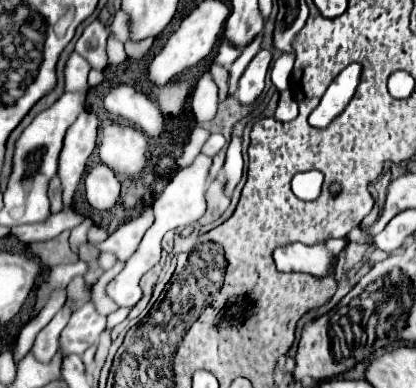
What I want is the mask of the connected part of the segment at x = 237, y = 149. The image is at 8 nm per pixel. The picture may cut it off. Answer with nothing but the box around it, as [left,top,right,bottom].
[223,135,243,197]

